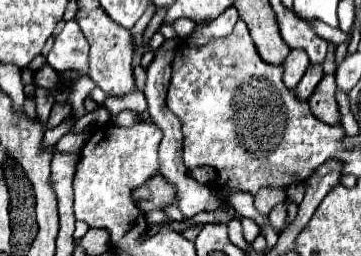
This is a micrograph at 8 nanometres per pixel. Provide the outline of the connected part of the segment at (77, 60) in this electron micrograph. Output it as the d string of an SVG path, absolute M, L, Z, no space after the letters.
M75 20L67 22L63 32L55 36L47 64L53 66L59 74L75 70L85 76L89 72L89 44Z

